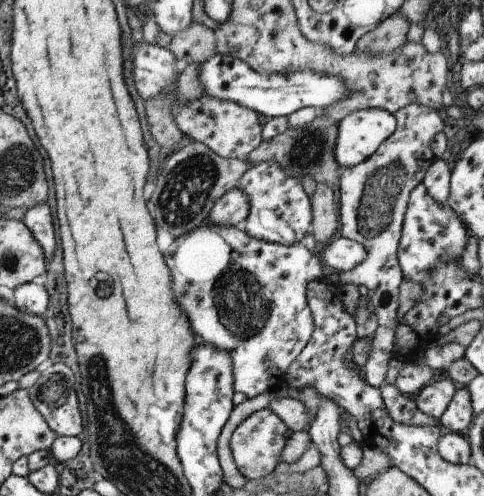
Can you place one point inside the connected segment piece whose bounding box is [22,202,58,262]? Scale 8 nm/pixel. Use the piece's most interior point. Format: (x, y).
(38, 219)

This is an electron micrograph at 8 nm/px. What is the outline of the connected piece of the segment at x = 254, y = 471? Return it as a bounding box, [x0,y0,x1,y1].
[230,409,289,479]

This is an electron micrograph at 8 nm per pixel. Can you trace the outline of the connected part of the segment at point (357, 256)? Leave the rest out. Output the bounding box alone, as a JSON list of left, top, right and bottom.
[319,237,366,272]

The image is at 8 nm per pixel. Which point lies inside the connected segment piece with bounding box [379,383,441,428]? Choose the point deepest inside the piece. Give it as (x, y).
(401, 409)

